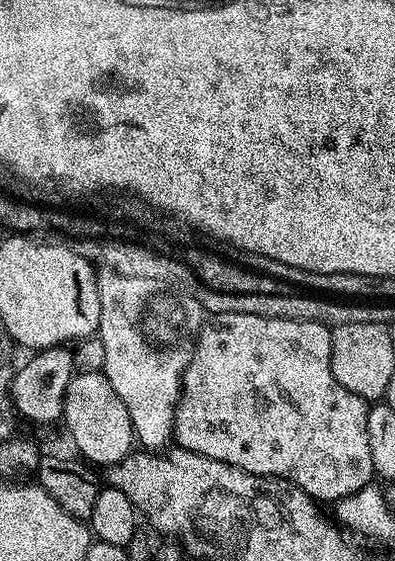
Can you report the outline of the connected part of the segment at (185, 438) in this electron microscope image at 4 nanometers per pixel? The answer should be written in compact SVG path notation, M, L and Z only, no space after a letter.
M216 312L211 321L199 332L195 340L195 349L189 352L189 359L181 375L181 391L175 406L173 440L178 447L201 454L205 458L213 458L217 462L225 462L229 466L237 466L246 472L258 476L276 476L279 480L287 480L296 484L305 494L309 494L316 502L346 500L348 496L356 496L363 488L372 483L375 476L373 466L373 450L369 450L369 426L367 425L368 401L355 393L351 393L337 382L330 368L330 338L332 329L317 322L301 322L300 320L282 320L281 318L261 318L257 314L233 314L232 312Z

